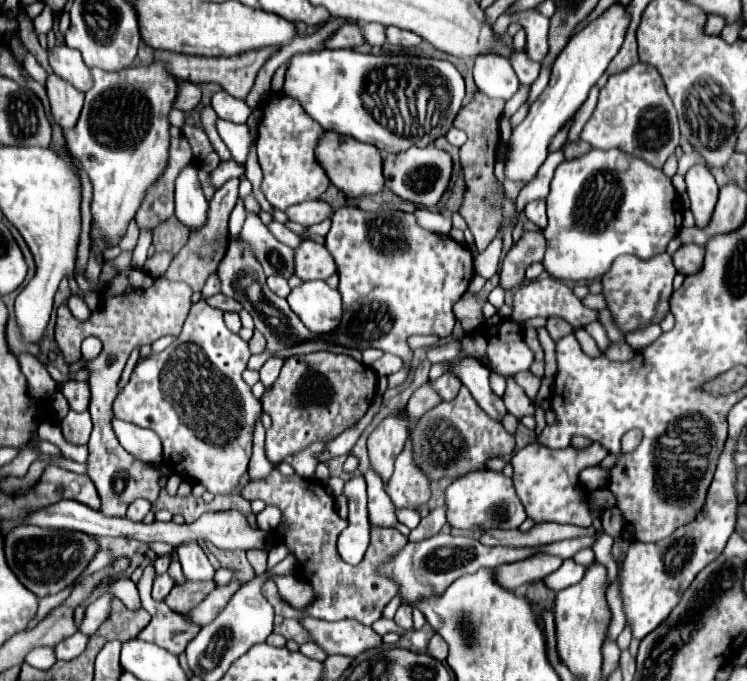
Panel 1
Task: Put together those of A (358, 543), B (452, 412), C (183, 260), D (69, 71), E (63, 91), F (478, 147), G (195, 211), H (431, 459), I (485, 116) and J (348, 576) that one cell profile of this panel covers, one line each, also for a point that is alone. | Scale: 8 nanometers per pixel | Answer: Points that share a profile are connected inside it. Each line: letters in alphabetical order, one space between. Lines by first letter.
A
B H
C
D
E
F I
G
J

